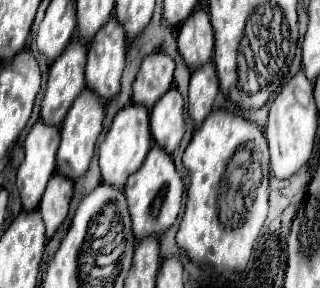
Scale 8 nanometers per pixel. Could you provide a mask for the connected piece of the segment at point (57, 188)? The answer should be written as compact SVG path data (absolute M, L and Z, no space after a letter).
M56 173L50 179L50 183L42 195L40 207L38 207L44 217L48 237L52 237L56 233L56 229L62 225L62 221L66 219L70 199L72 199L72 181L66 179L64 175Z

